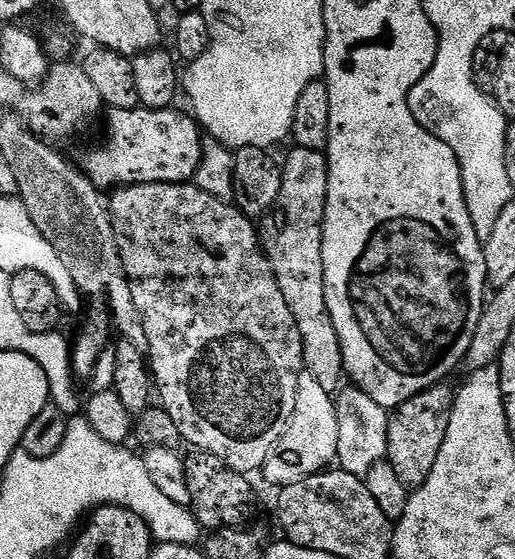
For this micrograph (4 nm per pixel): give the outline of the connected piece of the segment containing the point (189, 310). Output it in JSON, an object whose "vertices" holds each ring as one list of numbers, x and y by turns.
{"vertices":[[194,183,125,185,111,194,110,208,122,267,124,274,128,276,132,302,138,307,144,324,146,356,163,407,173,416,183,440,188,445,190,443,197,450,218,455,232,469,242,474,252,475,255,469,256,472,263,470,270,451,279,446,280,437,290,423,290,415,294,415,294,403,298,399,298,379,300,374,305,372,305,367,304,344,298,323,294,319,294,311,290,311,290,303,286,303,286,295,282,295,282,287,278,287,278,279,274,275,272,264,268,262,268,256,264,253,253,218,247,217,225,198,215,197]]}

